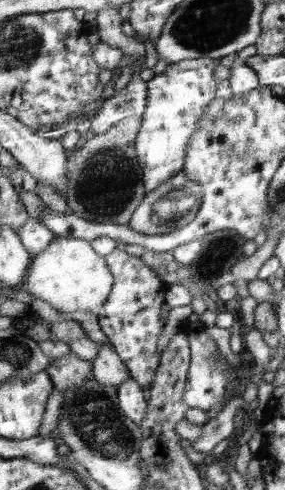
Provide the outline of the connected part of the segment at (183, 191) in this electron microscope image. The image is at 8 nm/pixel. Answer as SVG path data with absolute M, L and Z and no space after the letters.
M181 171L159 188L152 189L150 193L147 193L127 224L132 230L143 235L156 236L171 233L174 229L181 228L194 219L200 204L202 204L202 194L204 194L204 187L188 179Z

